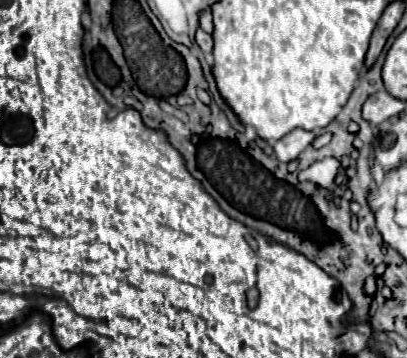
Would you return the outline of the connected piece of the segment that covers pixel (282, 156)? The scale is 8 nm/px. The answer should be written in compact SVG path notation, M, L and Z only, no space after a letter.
M293 129L291 133L287 133L287 137L281 137L279 141L275 141L273 143L273 149L275 149L277 159L281 163L287 163L287 161L297 159L301 155L301 151L311 145L313 139L315 139L315 133L313 131Z

